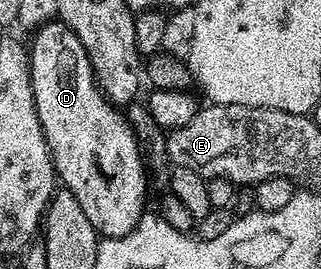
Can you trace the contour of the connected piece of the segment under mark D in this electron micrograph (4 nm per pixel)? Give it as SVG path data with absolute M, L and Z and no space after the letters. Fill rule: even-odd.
M61 22L42 24L33 36L34 41L28 44L30 81L46 145L50 148L50 157L54 159L57 179L66 183L63 184L65 191L76 194L76 202L80 202L88 222L92 222L99 237L126 236L147 211L148 169L138 148L137 138L125 115L98 89L88 54L84 46L80 46L80 38L76 38L68 25Z

